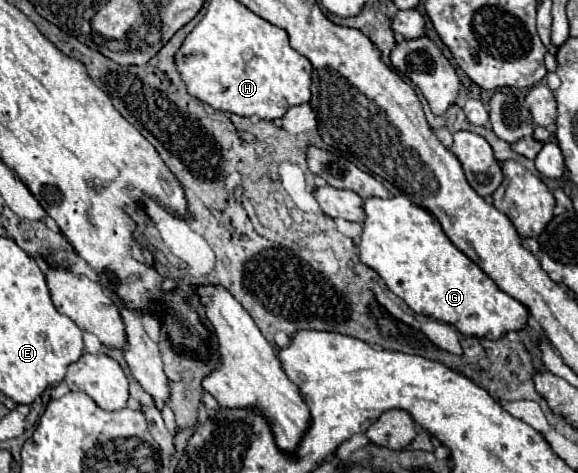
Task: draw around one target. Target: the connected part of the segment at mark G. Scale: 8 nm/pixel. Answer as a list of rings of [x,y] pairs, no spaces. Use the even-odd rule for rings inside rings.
[[[404,194],[392,196],[392,198],[366,198],[364,200],[364,222],[362,222],[362,234],[360,240],[356,242],[358,248],[358,258],[364,266],[372,268],[374,272],[380,274],[384,284],[398,296],[402,298],[412,312],[434,318],[446,324],[456,326],[462,334],[468,336],[478,336],[478,338],[488,338],[496,340],[508,330],[520,330],[526,326],[528,320],[528,310],[520,306],[518,300],[502,292],[494,282],[482,271],[482,269],[462,253],[442,232],[438,220],[424,208],[412,204]]]

